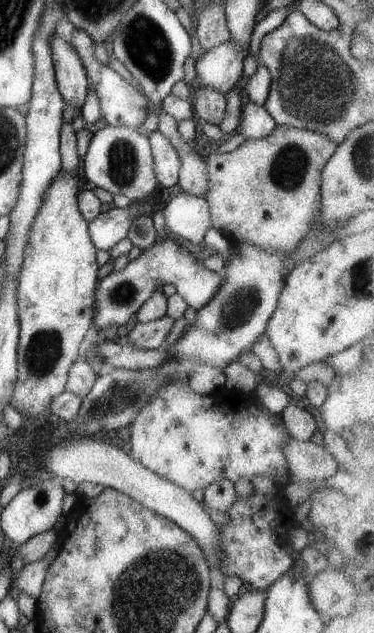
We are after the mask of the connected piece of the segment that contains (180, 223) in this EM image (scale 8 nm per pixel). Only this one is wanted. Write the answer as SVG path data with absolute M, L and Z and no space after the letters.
M181 193L173 197L163 209L163 225L171 237L187 240L191 244L202 242L205 231L212 227L207 201Z

